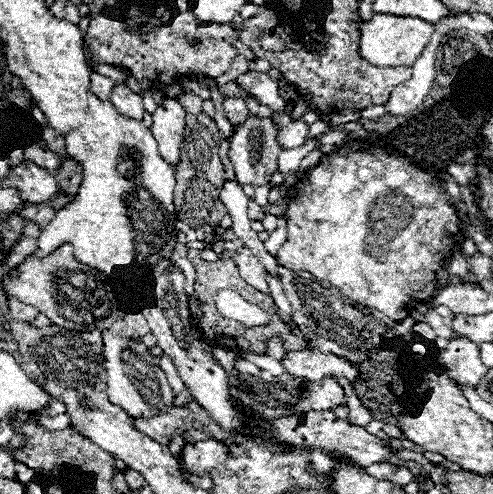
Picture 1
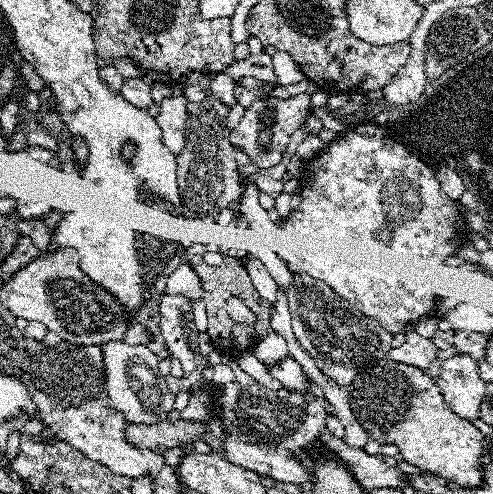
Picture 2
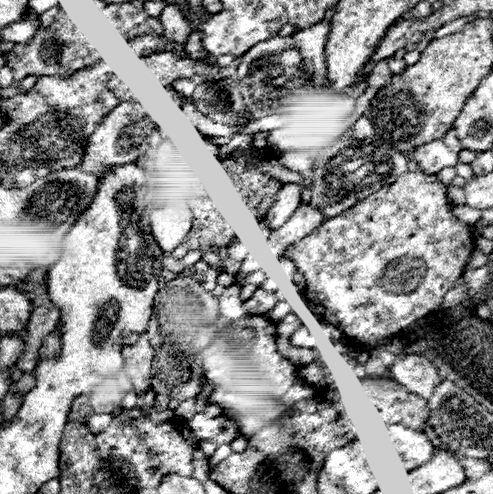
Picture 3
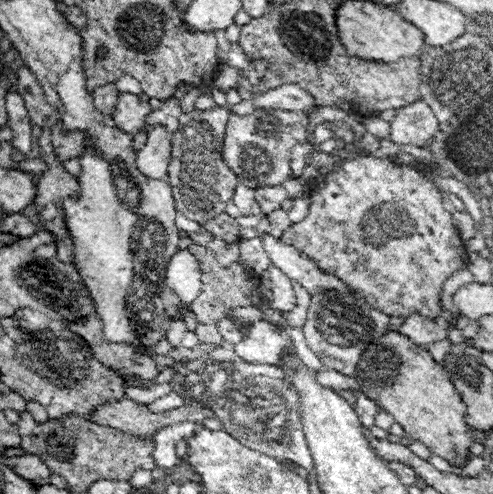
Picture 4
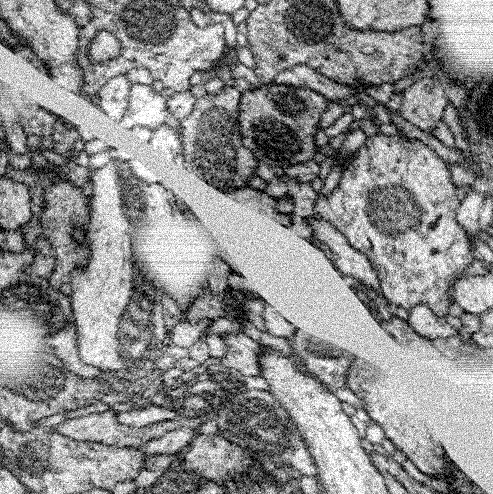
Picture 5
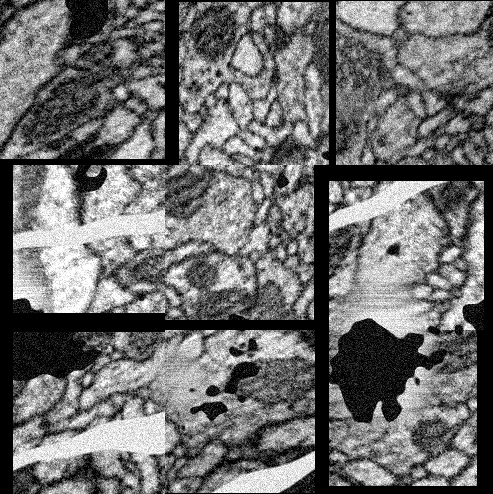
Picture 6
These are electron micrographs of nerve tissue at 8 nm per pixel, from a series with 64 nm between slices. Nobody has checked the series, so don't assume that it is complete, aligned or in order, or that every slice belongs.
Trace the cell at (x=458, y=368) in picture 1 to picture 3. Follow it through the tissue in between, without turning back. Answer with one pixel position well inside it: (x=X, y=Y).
(x=487, y=108)

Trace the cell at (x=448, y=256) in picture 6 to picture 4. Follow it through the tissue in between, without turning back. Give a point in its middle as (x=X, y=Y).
(x=331, y=379)

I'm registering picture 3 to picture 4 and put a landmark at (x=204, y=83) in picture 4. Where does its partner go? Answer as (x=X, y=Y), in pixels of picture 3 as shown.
(x=178, y=423)

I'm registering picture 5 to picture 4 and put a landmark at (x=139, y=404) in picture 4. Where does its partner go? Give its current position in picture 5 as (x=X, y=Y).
(x=123, y=417)

